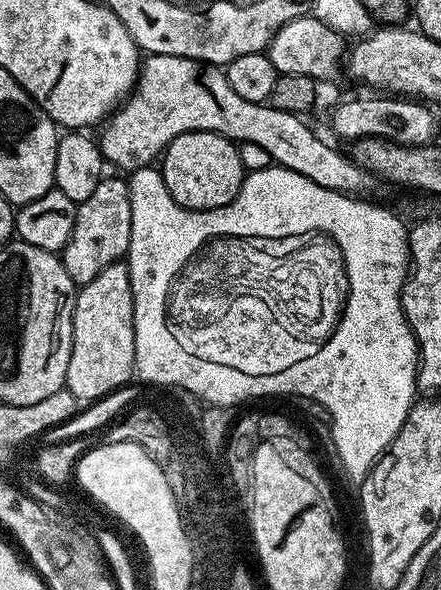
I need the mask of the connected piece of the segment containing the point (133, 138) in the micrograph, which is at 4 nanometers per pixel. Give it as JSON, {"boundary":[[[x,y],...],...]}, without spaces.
{"boundary":[[[146,55],[137,73],[137,82],[127,99],[100,125],[99,143],[106,161],[126,173],[148,168],[179,134],[214,132],[238,145],[254,144],[267,150],[274,165],[295,170],[327,190],[346,194],[369,194],[375,178],[365,172],[352,156],[339,147],[321,142],[300,115],[275,109],[271,103],[247,102],[231,90],[231,82],[216,64],[204,64],[182,56]]]}

